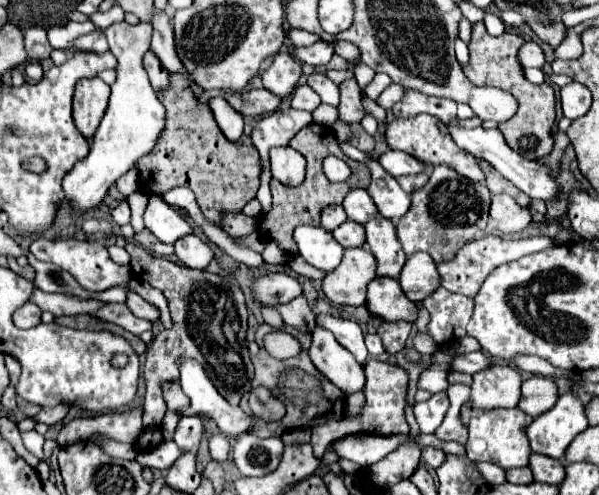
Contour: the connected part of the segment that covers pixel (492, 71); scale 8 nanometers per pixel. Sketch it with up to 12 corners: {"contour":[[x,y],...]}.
{"contour":[[472,26],[476,86],[516,96],[518,112],[500,122],[510,148],[530,160],[552,150],[554,90],[530,84],[518,62],[524,38]]}

